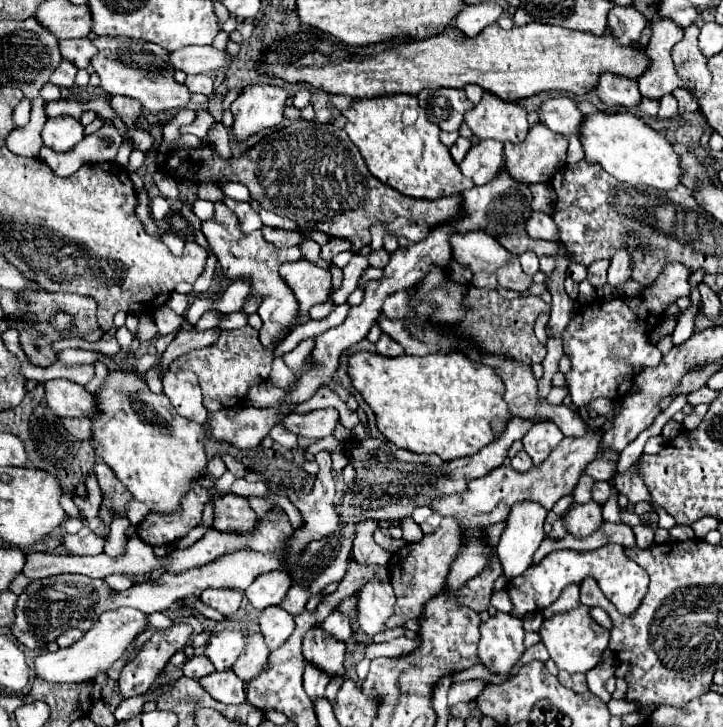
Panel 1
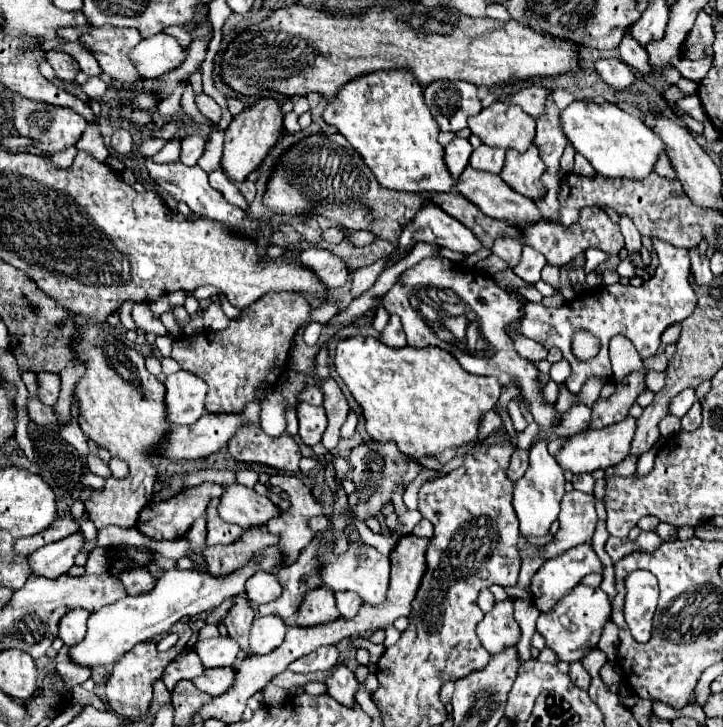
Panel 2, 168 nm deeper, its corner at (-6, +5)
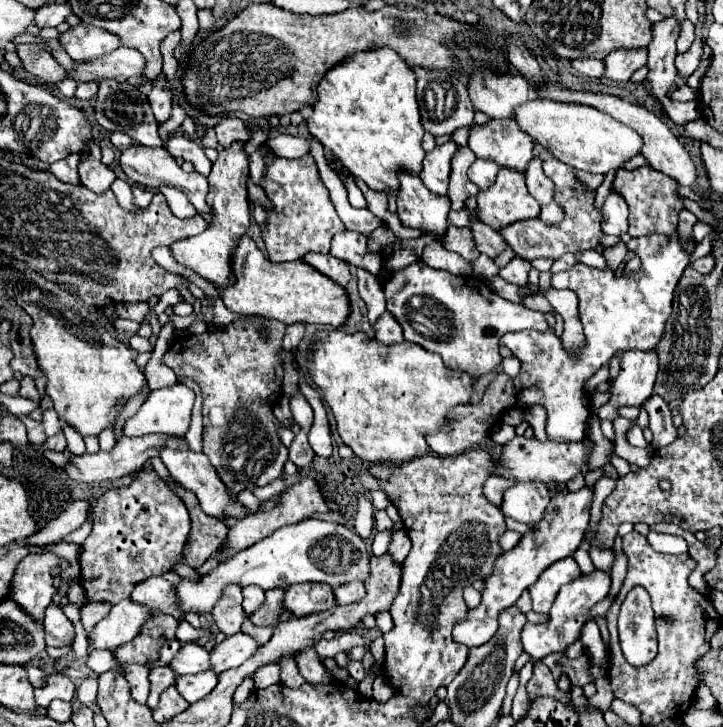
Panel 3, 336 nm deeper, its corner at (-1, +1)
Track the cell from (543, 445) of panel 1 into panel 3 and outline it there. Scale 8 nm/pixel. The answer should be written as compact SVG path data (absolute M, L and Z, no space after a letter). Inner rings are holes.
M518 482L516 486L504 492L500 510L504 512L504 516L510 516L518 522L532 526L542 520L548 502L550 502L550 492L546 484Z

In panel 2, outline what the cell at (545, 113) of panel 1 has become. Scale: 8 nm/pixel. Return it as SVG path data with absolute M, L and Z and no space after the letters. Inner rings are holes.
M527 86L527 88L521 88L517 94L513 94L507 102L509 104L519 104L529 116L539 118L547 108L547 96L549 96L547 88Z

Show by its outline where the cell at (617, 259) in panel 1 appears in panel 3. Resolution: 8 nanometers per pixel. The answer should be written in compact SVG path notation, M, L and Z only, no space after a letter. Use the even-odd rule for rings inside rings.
M610 190L602 206L602 230L606 234L628 232L628 204L614 190Z

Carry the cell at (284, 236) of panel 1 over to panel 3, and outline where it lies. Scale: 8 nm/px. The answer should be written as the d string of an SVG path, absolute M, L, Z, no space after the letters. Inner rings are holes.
M340 232L332 240L332 252L336 258L354 264L356 268L364 268L370 274L378 274L382 268L382 254L368 250L368 238L360 232Z

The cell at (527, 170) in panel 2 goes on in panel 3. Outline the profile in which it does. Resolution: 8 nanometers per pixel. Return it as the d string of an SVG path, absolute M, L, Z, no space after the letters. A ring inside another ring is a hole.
M502 168L496 182L478 194L478 220L496 232L528 218L538 218L540 204L530 196L524 174Z

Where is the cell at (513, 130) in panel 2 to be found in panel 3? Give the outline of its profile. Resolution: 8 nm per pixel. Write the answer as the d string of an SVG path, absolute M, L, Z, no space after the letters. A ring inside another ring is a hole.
M490 120L484 126L472 126L468 146L476 158L494 160L500 168L514 172L526 172L534 140L514 120Z

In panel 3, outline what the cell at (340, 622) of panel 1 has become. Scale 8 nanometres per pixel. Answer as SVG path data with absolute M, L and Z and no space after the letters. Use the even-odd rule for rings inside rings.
M354 580L350 584L342 584L334 590L336 604L352 604L352 602L356 602L365 596L365 593L364 584L359 580Z

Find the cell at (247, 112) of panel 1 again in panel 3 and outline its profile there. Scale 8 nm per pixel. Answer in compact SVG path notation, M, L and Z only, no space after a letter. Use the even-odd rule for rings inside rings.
M232 144L224 148L218 156L218 160L212 164L212 172L208 176L208 196L206 204L210 204L212 220L208 228L192 238L186 238L182 242L174 242L170 246L172 256L182 266L196 272L200 278L208 280L216 290L222 290L230 284L234 284L234 272L232 272L232 256L238 246L238 240L242 234L246 234L250 226L250 206L248 206L248 194L246 194L246 180L248 180L248 156L244 152L244 144Z

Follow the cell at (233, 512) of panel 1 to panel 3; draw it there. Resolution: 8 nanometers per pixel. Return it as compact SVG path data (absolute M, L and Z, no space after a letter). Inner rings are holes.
M174 484L172 488L186 504L190 518L192 518L192 530L190 530L190 538L188 544L182 552L182 560L184 564L188 564L190 568L200 568L210 556L214 556L220 548L220 544L226 540L228 534L228 526L224 520L214 520L212 516L206 516L198 504L198 498L190 492L180 488L180 484Z

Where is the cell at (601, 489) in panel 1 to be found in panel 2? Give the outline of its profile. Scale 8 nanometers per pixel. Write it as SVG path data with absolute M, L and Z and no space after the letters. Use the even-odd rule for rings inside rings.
M579 474L579 476L573 476L573 486L575 490L581 490L585 494L593 494L593 488L595 488L595 478L591 474Z

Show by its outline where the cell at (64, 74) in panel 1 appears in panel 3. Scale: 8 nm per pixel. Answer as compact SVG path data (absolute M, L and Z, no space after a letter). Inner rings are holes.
M20 44L20 46L16 46L16 54L22 62L22 68L26 72L38 76L46 84L54 84L54 82L60 82L66 78L64 68L40 44Z

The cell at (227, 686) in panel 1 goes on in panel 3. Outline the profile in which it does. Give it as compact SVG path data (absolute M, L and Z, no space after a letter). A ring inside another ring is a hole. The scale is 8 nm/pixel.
M206 670L202 674L178 676L176 690L180 692L180 696L188 704L194 704L194 702L202 700L208 692L212 692L214 690L214 684L218 684L218 676L214 672L210 672L210 670Z

